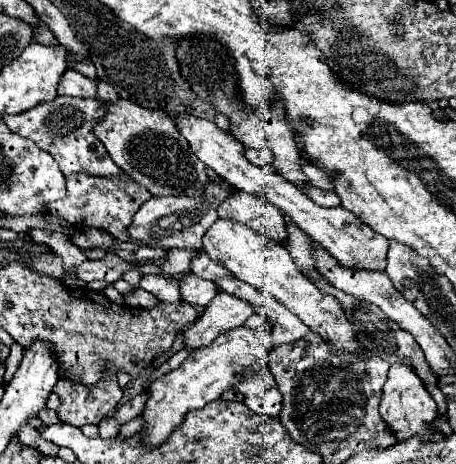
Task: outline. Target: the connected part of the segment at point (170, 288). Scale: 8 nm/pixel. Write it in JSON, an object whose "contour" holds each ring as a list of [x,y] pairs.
{"contour":[[[143,275],[141,289],[153,293],[157,299],[167,301],[167,303],[181,303],[181,293],[179,293],[179,283],[161,275]]]}

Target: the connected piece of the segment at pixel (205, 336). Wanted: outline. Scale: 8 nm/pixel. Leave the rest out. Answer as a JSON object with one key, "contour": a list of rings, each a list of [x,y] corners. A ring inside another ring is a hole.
{"contour":[[[219,293],[215,299],[209,301],[203,315],[183,331],[185,349],[201,349],[207,343],[211,343],[219,333],[225,333],[227,329],[239,327],[245,323],[247,317],[251,317],[255,309],[233,295]]]}

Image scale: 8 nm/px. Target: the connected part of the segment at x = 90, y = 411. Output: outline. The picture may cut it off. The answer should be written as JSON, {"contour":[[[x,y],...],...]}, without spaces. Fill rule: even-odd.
{"contour":[[[107,361],[105,369],[103,369],[103,377],[95,385],[87,387],[87,385],[71,381],[67,377],[61,377],[55,383],[53,391],[61,399],[61,405],[57,407],[57,417],[63,423],[68,423],[79,428],[87,424],[99,425],[109,413],[113,413],[117,409],[117,405],[121,403],[121,397],[123,397],[123,389],[117,383],[117,365],[111,363],[111,361]]]}

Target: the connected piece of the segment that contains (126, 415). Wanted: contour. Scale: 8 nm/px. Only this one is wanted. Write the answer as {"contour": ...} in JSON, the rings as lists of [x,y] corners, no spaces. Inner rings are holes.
{"contour":[[[143,391],[143,393],[139,393],[137,397],[133,397],[131,401],[127,401],[125,405],[121,405],[121,407],[113,413],[113,417],[115,417],[115,419],[119,419],[121,423],[127,423],[127,421],[131,421],[131,419],[139,417],[139,415],[143,413],[143,409],[145,409],[147,399],[149,399],[149,395],[147,395],[145,391]]]}

